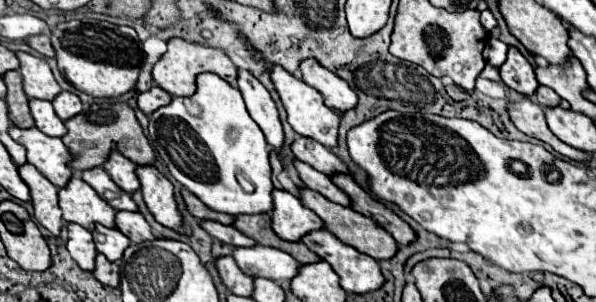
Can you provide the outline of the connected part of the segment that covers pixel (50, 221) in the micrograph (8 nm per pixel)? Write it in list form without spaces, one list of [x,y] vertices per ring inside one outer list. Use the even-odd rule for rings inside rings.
[[[30,163],[20,165],[18,173],[30,189],[30,197],[32,197],[32,205],[34,205],[34,219],[44,229],[48,229],[52,235],[58,235],[60,227],[64,225],[62,223],[62,211],[58,205],[58,187],[54,187]]]

